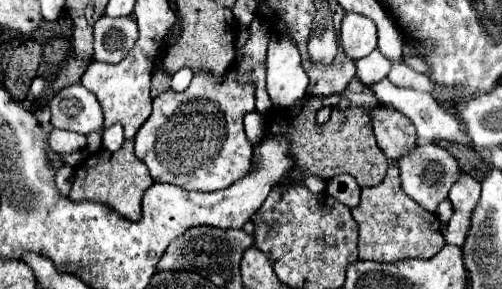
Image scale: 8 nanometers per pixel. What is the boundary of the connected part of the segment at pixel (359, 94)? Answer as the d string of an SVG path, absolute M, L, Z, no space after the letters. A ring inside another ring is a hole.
M352 78L342 96L348 96L352 102L350 108L344 112L336 108L340 96L328 96L328 98L308 96L294 102L288 108L272 108L264 116L266 122L264 134L282 136L284 140L290 142L290 156L296 160L296 166L292 166L292 170L288 172L288 180L292 180L294 184L300 184L304 176L318 176L322 180L332 180L338 174L354 176L360 188L376 186L384 180L388 158L376 144L370 118L370 112L378 106L378 102L376 98L372 98L372 90L368 90L368 86L364 86L358 78ZM324 106L328 106L332 112L330 120L320 126L316 122L316 112Z

